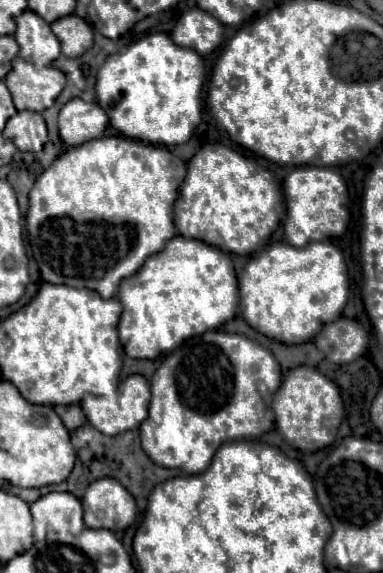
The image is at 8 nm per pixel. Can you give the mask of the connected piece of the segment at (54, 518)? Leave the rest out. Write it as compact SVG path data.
M52 491L30 505L34 517L34 539L42 541L48 531L70 531L78 535L84 529L82 503L76 495Z

